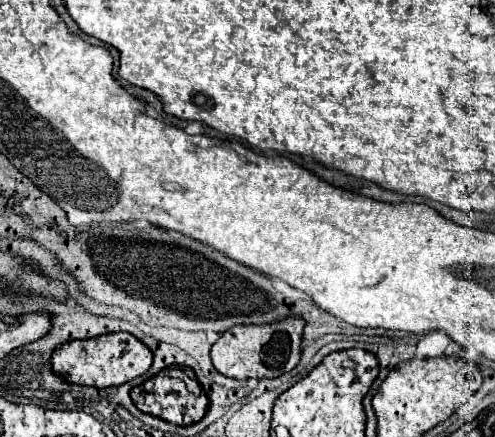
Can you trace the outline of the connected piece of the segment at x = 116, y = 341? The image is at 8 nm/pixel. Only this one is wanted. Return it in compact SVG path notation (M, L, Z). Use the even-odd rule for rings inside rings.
M110 332L110 334L100 334L96 338L72 340L68 344L58 346L58 350L54 350L52 354L52 368L60 378L64 378L70 384L96 386L96 388L126 384L146 374L152 362L154 354L150 354L150 348L128 332Z

